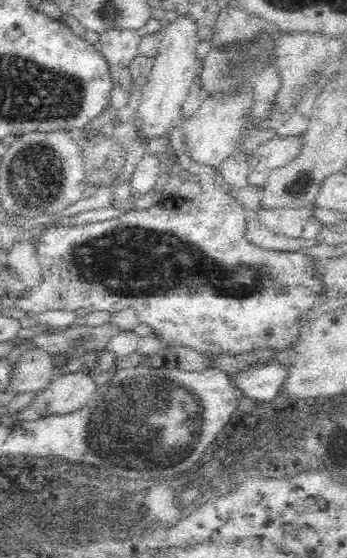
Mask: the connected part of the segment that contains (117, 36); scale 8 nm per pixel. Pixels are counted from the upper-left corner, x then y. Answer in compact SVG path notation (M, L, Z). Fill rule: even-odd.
M112 28L99 36L96 47L110 66L128 67L132 59L139 55L141 34L134 29Z

